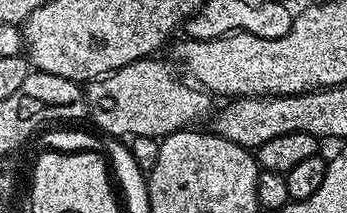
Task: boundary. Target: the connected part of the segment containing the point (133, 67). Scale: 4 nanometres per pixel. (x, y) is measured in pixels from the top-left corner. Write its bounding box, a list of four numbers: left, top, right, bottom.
[86,59,212,138]

